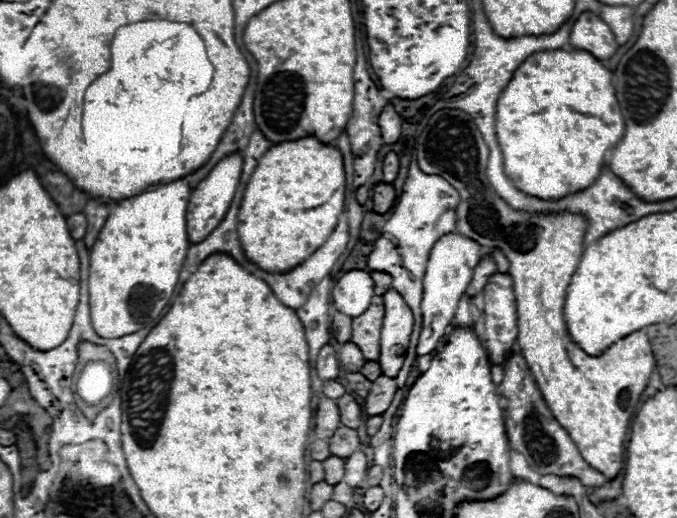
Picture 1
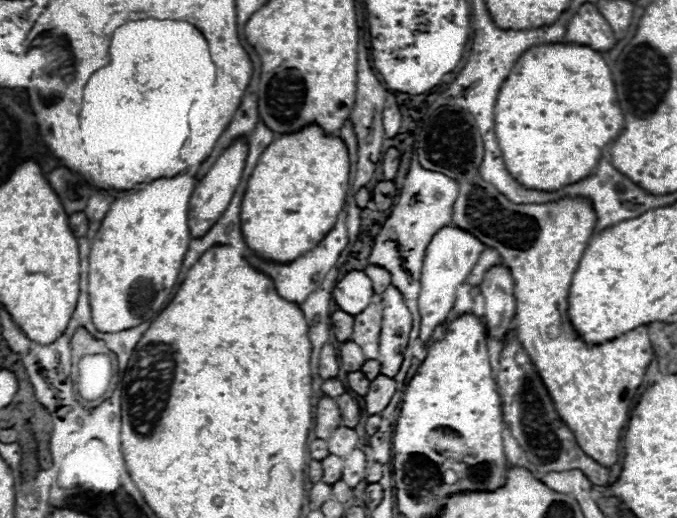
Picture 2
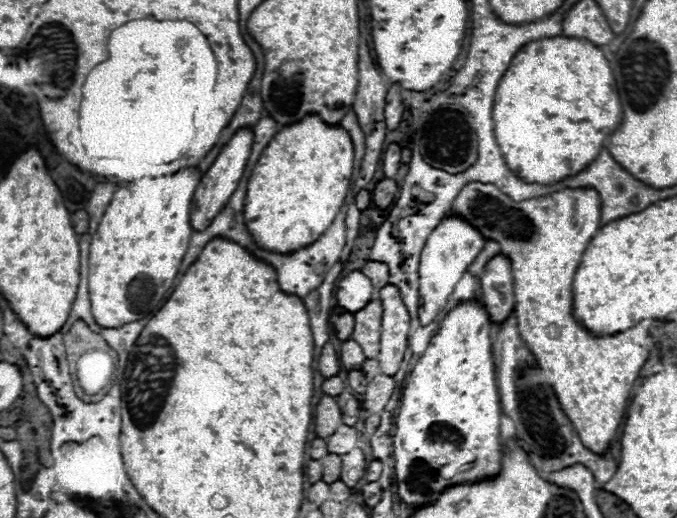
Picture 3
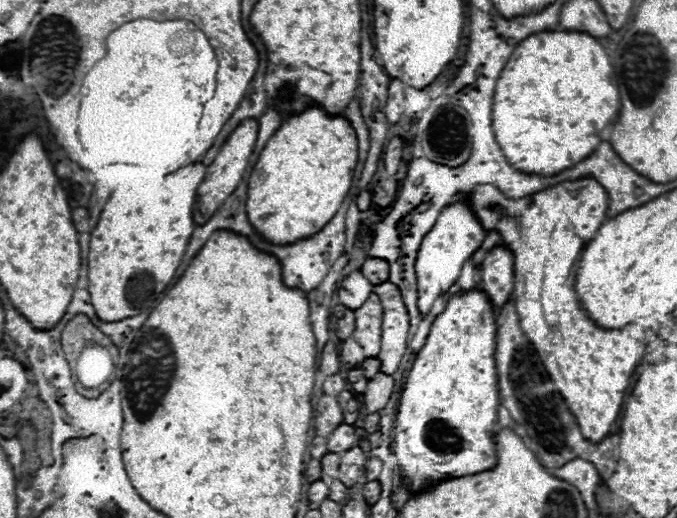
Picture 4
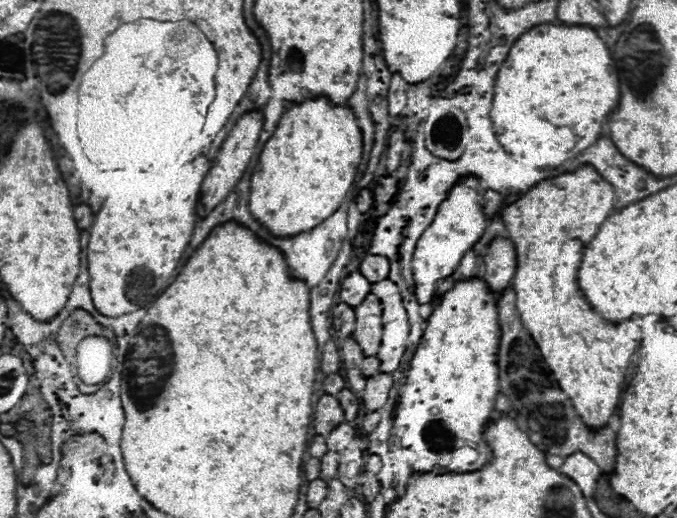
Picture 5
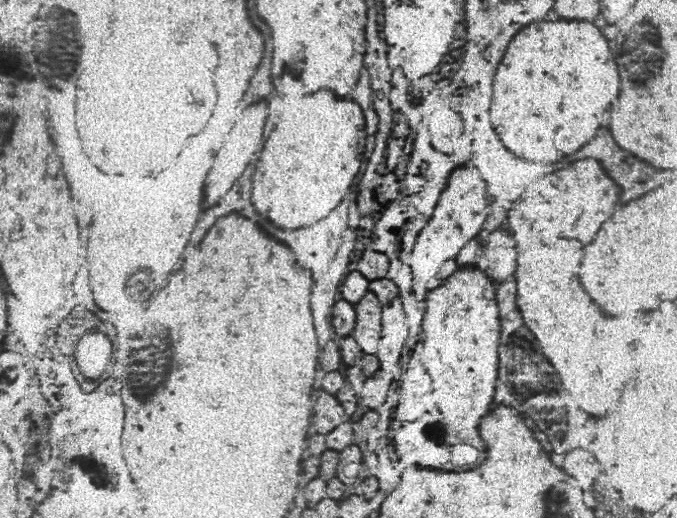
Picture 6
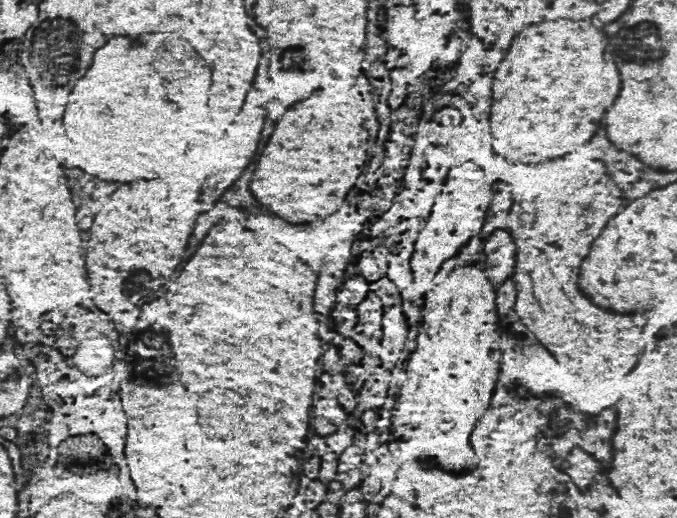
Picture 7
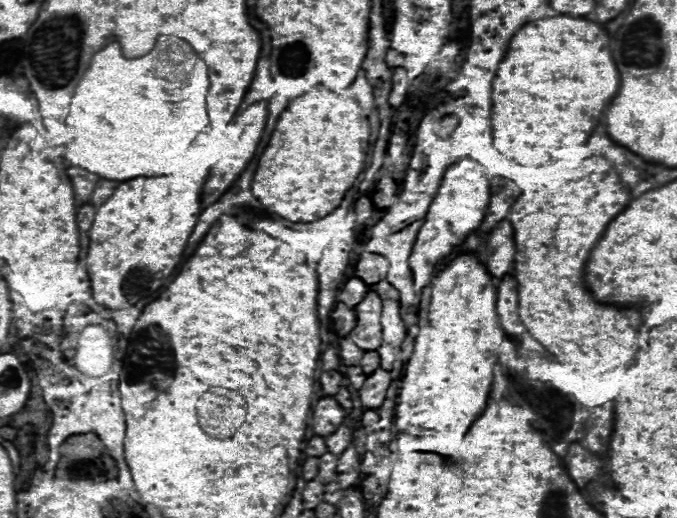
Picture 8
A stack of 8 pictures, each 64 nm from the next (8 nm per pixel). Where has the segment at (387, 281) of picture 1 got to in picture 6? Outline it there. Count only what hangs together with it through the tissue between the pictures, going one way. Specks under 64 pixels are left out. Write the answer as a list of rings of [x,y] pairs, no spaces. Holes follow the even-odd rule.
[[[364,252],[364,256],[358,262],[358,270],[370,282],[378,280],[388,270],[388,256],[380,254],[380,252]]]

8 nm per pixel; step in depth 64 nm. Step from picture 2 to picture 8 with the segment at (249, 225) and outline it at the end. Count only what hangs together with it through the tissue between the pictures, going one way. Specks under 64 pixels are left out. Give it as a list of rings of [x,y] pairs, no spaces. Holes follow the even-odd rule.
[[[314,86],[304,96],[294,98],[280,114],[272,138],[258,160],[258,168],[254,172],[252,182],[252,194],[262,202],[268,212],[274,212],[290,222],[312,222],[324,218],[338,208],[346,190],[362,172],[368,136],[370,122],[364,116],[364,110],[356,98],[340,98],[326,86]]]

